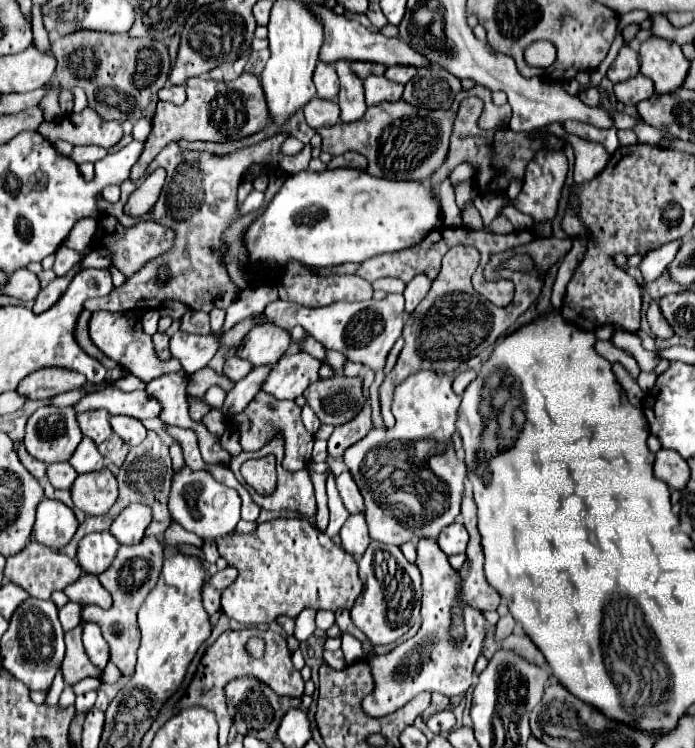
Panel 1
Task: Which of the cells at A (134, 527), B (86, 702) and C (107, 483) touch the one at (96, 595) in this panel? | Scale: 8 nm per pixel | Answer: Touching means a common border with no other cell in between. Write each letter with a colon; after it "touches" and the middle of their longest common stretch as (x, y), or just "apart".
A: apart
B: apart
C: apart

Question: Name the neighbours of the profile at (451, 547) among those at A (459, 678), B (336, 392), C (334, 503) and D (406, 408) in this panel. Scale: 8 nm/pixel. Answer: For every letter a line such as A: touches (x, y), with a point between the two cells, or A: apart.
A: touches (441, 549)
B: apart
C: apart
D: touches (447, 526)

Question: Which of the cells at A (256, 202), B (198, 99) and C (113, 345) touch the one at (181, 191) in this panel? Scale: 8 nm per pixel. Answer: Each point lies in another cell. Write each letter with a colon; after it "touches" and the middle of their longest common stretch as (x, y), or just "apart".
A: touches (236, 211)
B: touches (157, 154)
C: touches (109, 310)

